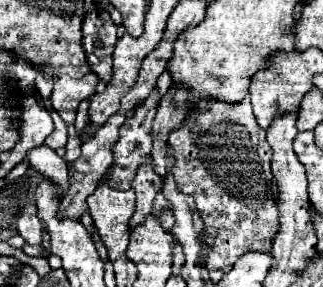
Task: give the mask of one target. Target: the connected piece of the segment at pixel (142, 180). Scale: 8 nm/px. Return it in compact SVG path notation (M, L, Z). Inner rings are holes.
M147 158L147 164L139 168L131 186L137 194L137 208L135 208L135 214L131 216L131 222L129 222L131 224L129 228L133 230L137 224L145 222L145 218L151 212L155 194L161 190L161 178L153 172L153 158Z

